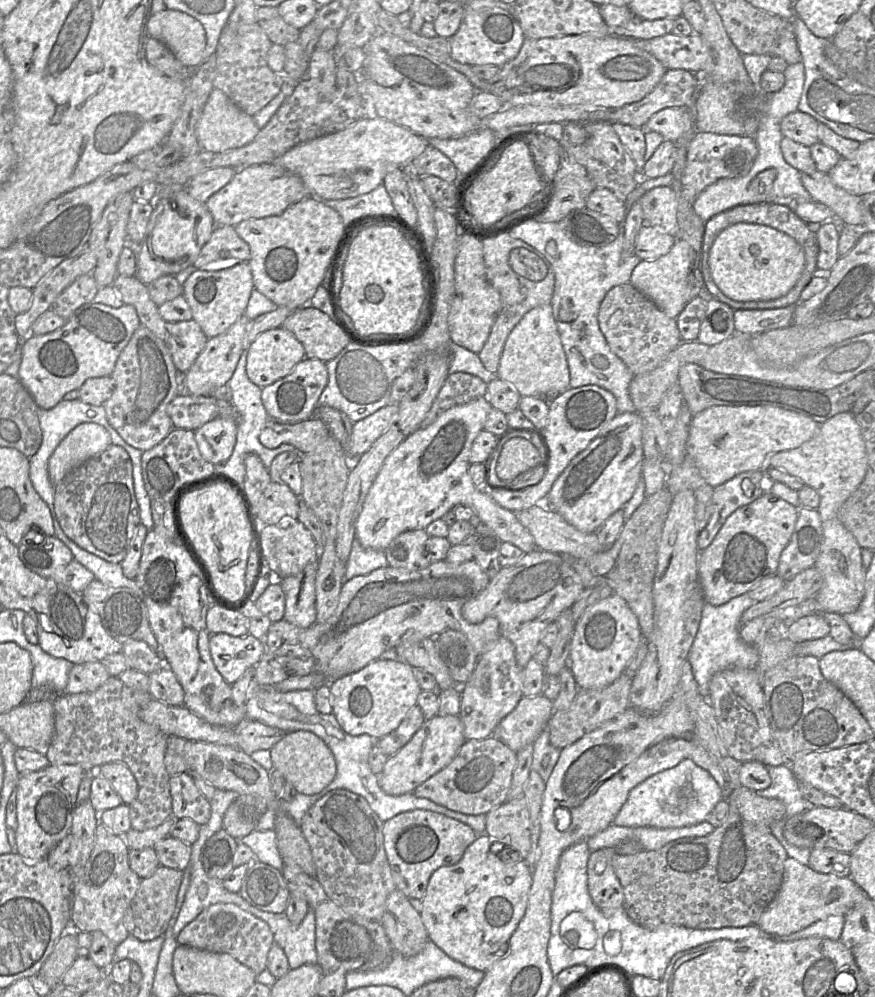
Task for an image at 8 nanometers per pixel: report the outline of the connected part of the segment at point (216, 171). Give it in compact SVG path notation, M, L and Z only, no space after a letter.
M216 167L195 176L186 185L187 191L194 199L205 203L210 196L219 191L236 174L233 167Z

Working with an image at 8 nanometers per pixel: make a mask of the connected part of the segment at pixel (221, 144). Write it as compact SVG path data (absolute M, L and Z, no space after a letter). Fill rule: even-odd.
M218 88L211 91L196 126L196 135L201 149L215 153L243 147L253 141L259 131L260 128L256 125L253 116L245 113Z

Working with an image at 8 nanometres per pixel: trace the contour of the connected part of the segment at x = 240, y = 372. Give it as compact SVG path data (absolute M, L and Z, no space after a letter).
M248 348L244 349L241 353L239 361L233 376L228 382L228 398L235 406L238 412L237 421L237 439L231 457L224 463L215 465L215 470L222 471L227 475L234 478L241 484L245 481L245 458L248 454L256 454L261 459L263 465L268 469L273 459L280 453L286 451L297 451L296 448L288 443L283 443L277 448L269 449L261 444L259 436L261 431L267 427L273 420L268 415L261 398L262 388L254 384L248 377L246 371Z

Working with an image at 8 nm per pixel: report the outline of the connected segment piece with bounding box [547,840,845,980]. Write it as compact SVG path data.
M587 840L567 848L561 855L555 875L555 886L551 902L551 929L547 947L547 958L555 977L565 968L576 964L586 967L604 962L614 962L632 975L642 975L661 980L672 957L701 944L727 939L741 941L748 938L764 937L774 941L791 942L795 940L820 937L839 940L844 926L844 916L830 915L816 921L806 928L786 935L770 935L763 930L754 931L754 924L744 927L723 927L719 929L691 929L678 925L660 925L654 929L635 924L623 907L613 914L605 915L592 901L587 887L587 865L591 851Z

